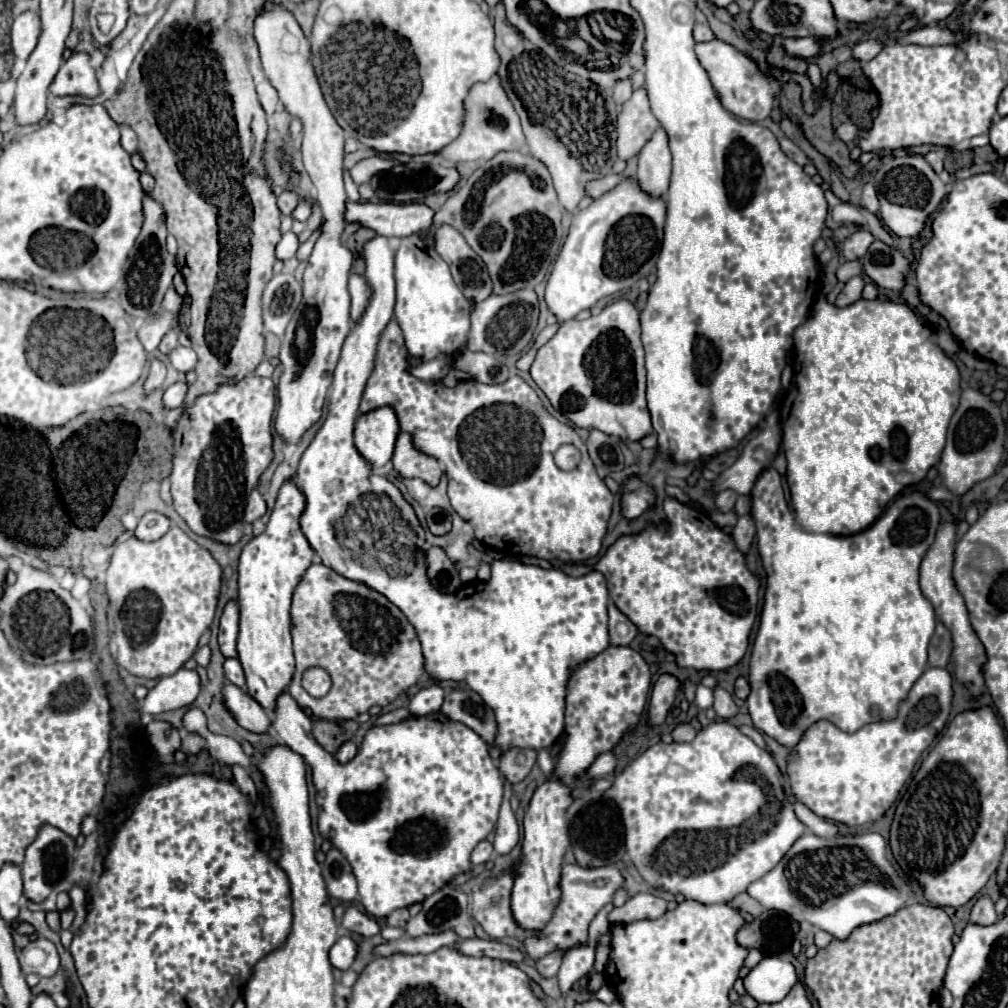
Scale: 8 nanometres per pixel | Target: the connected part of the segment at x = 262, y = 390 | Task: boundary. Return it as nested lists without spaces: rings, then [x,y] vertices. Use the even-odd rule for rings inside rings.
[[[246,376],[238,384],[224,384],[214,394],[196,398],[194,406],[186,408],[174,428],[174,460],[172,460],[172,498],[174,510],[184,518],[188,528],[198,536],[208,536],[220,544],[236,544],[242,540],[242,520],[248,494],[258,484],[258,478],[272,462],[272,414],[276,408],[274,382],[270,378]]]

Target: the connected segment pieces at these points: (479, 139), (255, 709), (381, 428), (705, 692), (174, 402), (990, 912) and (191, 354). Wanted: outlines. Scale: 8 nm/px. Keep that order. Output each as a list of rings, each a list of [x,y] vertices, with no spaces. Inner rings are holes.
[[[498,76],[490,78],[490,82],[474,84],[468,98],[464,100],[466,116],[464,116],[464,128],[460,136],[448,144],[444,150],[438,152],[438,156],[446,158],[448,162],[476,162],[476,160],[488,160],[494,158],[502,150],[524,150],[524,134],[518,120],[518,114],[514,112],[512,102],[504,94]]]
[[[226,684],[224,688],[224,698],[226,698],[226,708],[232,714],[232,718],[248,732],[254,734],[266,734],[272,726],[270,714],[246,692],[240,688]]]
[[[382,406],[358,416],[354,444],[372,466],[384,466],[392,458],[398,434],[400,424],[396,412],[390,406]]]
[[[700,684],[698,690],[696,690],[696,706],[698,706],[700,710],[706,710],[706,708],[712,706],[712,702],[714,702],[714,698],[712,698],[712,690]]]
[[[176,382],[172,384],[170,388],[164,390],[164,396],[162,396],[162,402],[164,402],[164,410],[174,410],[178,406],[182,406],[182,400],[186,396],[186,382]]]
[[[978,896],[974,908],[972,908],[972,922],[976,924],[994,924],[998,920],[998,914],[994,910],[994,902],[990,896]]]
[[[176,346],[174,350],[172,350],[172,354],[168,356],[168,360],[170,360],[170,364],[178,370],[178,372],[192,372],[194,368],[196,368],[196,362],[198,362],[198,358],[196,358],[196,352],[192,350],[192,348],[184,348],[184,346]]]

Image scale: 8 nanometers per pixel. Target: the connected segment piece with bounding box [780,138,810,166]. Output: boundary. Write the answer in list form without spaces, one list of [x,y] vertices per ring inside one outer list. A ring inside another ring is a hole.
[[[782,138],[780,140],[780,146],[782,146],[782,150],[784,150],[784,154],[786,156],[790,156],[796,164],[800,164],[800,166],[806,166],[806,164],[810,164],[810,160],[806,158],[806,154],[792,142],[792,140],[788,140],[788,138]]]

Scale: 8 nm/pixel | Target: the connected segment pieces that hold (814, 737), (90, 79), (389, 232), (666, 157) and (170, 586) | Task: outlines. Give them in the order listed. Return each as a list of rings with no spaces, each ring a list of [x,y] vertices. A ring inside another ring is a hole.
[[[926,668],[926,672],[916,680],[908,698],[902,702],[898,718],[892,722],[874,722],[866,724],[854,734],[842,732],[832,722],[820,720],[804,734],[800,744],[792,750],[788,758],[788,778],[792,792],[798,802],[806,804],[814,814],[832,822],[844,822],[850,826],[866,824],[880,820],[890,804],[896,800],[900,788],[914,772],[914,766],[920,754],[932,744],[938,732],[946,726],[948,714],[952,708],[952,676],[946,668]]]
[[[74,52],[56,74],[50,92],[56,96],[82,96],[96,98],[100,94],[100,84],[92,58],[86,52]]]
[[[346,202],[344,220],[372,228],[382,236],[412,236],[432,224],[432,210],[426,204],[398,202]]]
[[[658,128],[638,156],[636,180],[648,196],[662,198],[668,192],[670,160],[672,158],[668,150],[668,136],[662,128]]]
[[[176,526],[156,542],[140,542],[134,536],[120,542],[114,548],[112,562],[106,570],[106,592],[110,598],[108,618],[114,622],[112,638],[120,654],[116,658],[118,664],[122,664],[130,674],[144,678],[160,678],[180,670],[182,664],[194,654],[200,636],[212,624],[220,592],[220,576],[220,566],[210,552],[200,548]]]

